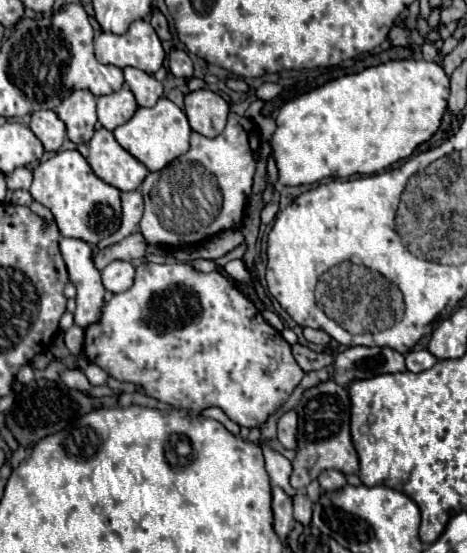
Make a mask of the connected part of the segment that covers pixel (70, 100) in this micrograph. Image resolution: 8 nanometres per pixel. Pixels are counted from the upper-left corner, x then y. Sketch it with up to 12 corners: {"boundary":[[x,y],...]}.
{"boundary":[[88,89],[74,93],[56,107],[70,141],[92,139],[96,97]]}

